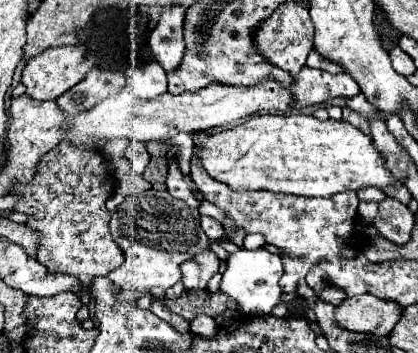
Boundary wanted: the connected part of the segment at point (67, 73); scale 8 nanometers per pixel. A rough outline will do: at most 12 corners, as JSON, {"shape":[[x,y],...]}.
{"shape":[[84,46],[48,48],[22,72],[26,96],[56,100],[92,68]]}

